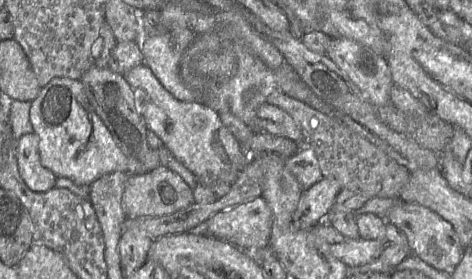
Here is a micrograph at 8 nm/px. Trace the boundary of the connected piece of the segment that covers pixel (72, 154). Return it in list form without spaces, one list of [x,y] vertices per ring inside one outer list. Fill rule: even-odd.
[[[53,78],[32,101],[29,117],[39,137],[42,165],[57,177],[69,178],[78,185],[89,186],[102,175],[115,171],[128,176],[146,173],[158,166],[166,166],[168,160],[175,158],[166,147],[152,149],[141,160],[128,158],[88,103],[80,80]]]

